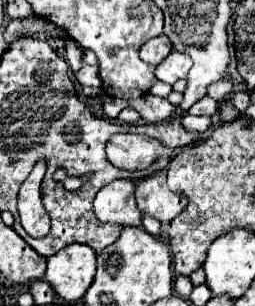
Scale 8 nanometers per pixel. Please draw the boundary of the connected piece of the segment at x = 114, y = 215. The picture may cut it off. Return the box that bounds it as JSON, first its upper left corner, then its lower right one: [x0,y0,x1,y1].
[94,179,142,227]

